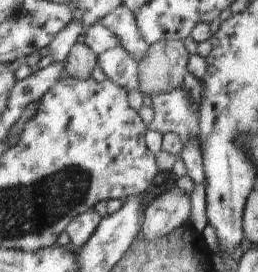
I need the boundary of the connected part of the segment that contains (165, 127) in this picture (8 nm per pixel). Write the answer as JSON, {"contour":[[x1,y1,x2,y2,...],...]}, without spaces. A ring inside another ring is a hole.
{"contour":[[180,88,151,96,147,101,153,108,154,117,147,129,164,134,176,133,183,141,193,136,198,141,200,119,198,111,190,108,187,91]]}

